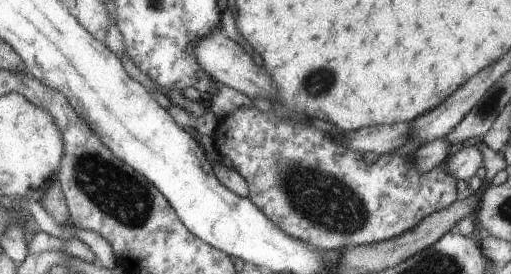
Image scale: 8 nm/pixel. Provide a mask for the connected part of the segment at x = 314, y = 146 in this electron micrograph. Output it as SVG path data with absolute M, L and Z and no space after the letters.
M256 107L251 109L235 109L233 112L220 119L217 127L214 129L215 135L215 151L225 157L231 167L241 174L241 177L248 183L249 198L271 221L279 225L283 231L290 234L291 237L297 238L301 241L309 243L315 249L323 251L328 255L338 254L345 248L352 248L355 246L362 246L365 244L372 244L383 240L390 240L391 238L401 236L402 233L413 229L417 224L421 223L423 219L430 216L432 213L440 212L445 208L450 208L460 195L457 193L457 179L453 175L446 172L446 163L439 164L428 173L420 174L414 168L414 161L409 156L401 156L391 154L381 154L377 161L372 165L367 165L363 159L363 154L357 153L354 150L347 149L342 146L335 137L331 137L328 133L316 129L315 127L305 127L305 125L296 123L288 119L284 120L282 117L277 117L274 111L265 113L258 110Z

